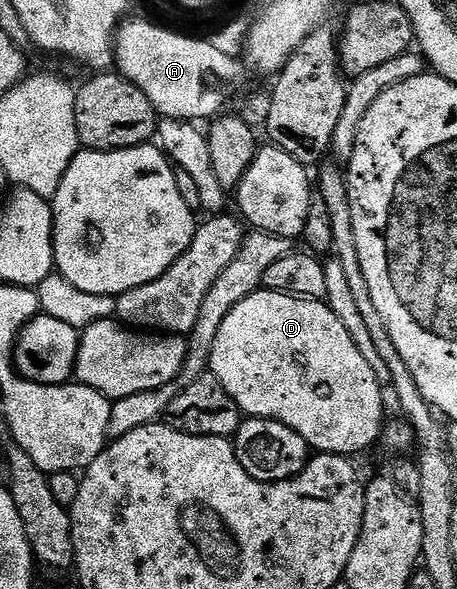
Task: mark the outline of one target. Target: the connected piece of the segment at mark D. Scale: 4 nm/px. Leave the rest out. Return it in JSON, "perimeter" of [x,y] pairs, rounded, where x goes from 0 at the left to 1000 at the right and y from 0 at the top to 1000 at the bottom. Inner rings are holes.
{"perimeter":[[[578,491],[556,494],[523,511],[479,552],[457,630],[538,706],[600,711],[646,728],[687,767],[772,776],[779,766],[803,764],[836,740],[845,711],[834,657],[825,652],[827,632],[794,613],[794,599],[768,579],[768,565],[759,565],[751,545],[700,508],[650,508]]]}

